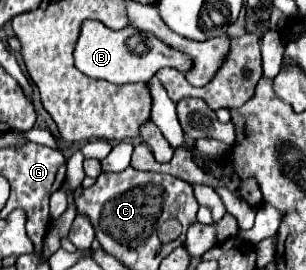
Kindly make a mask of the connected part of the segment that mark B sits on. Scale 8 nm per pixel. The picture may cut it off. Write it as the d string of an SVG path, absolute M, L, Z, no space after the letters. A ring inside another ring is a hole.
M86 20L80 28L80 38L74 48L74 66L90 78L108 80L112 84L132 84L132 82L148 82L164 66L172 66L186 72L190 68L190 62L188 58L184 58L184 54L172 50L170 46L164 46L164 42L160 42L156 36L144 34L134 26L126 26L122 30L110 30L98 20ZM128 38L134 38L134 42L136 38L142 38L144 46L128 44Z

